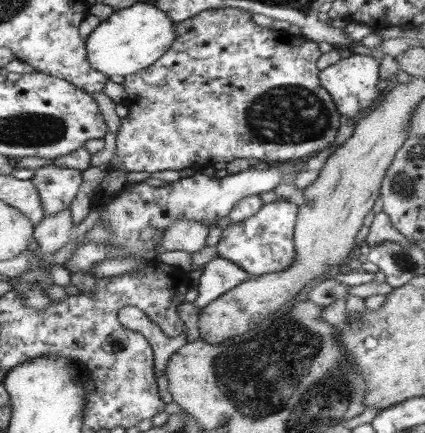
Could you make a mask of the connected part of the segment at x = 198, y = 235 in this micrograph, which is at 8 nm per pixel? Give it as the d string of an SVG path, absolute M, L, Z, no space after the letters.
M176 220L163 233L158 242L159 250L184 250L185 252L202 251L210 227L194 220Z

